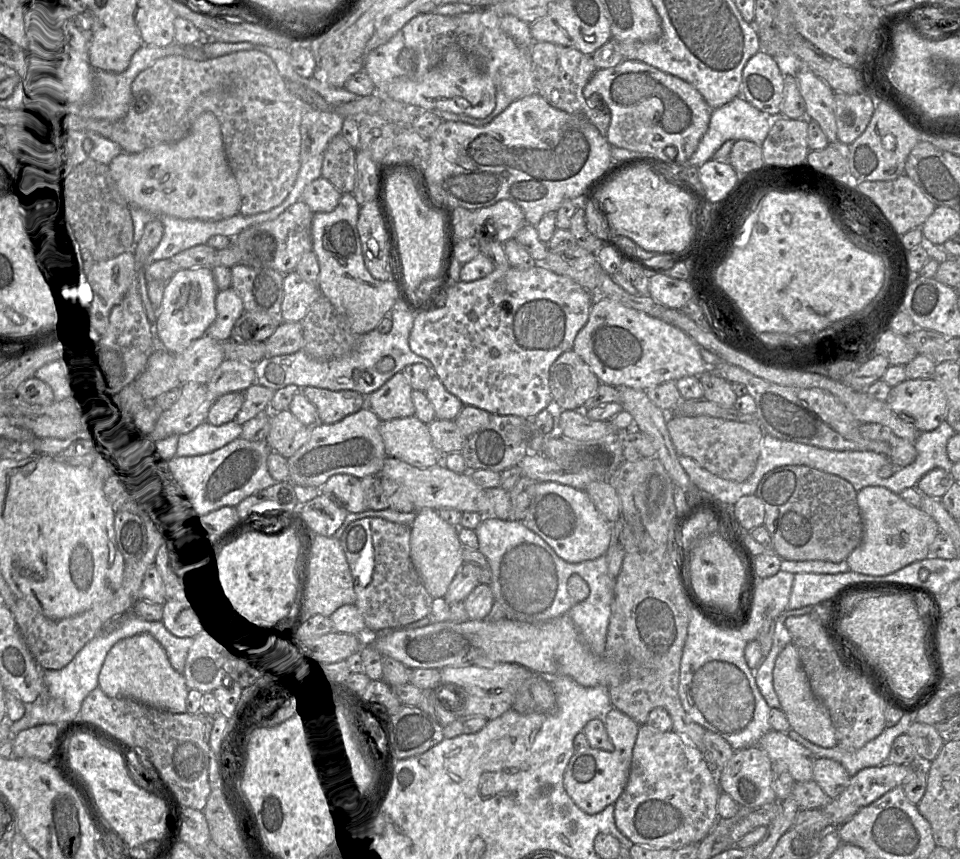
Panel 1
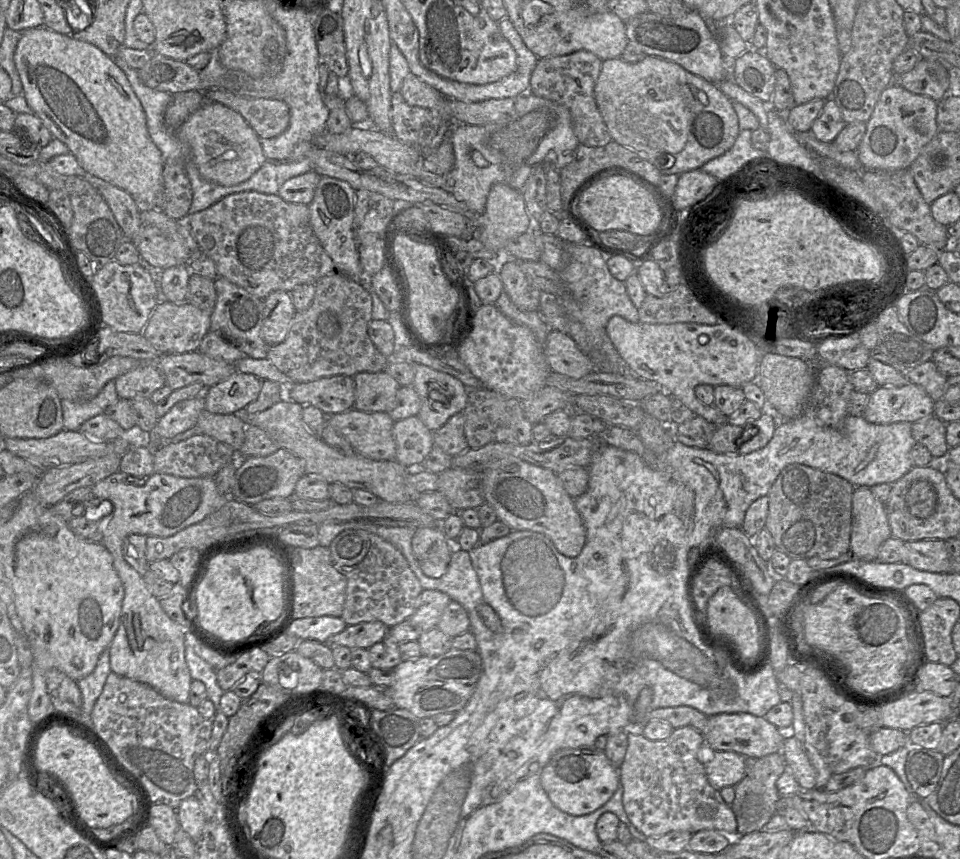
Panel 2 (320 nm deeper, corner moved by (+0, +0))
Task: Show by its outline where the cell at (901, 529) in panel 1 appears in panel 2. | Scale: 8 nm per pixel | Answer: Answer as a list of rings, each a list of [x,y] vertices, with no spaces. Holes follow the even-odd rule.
[[[855,487],[852,496],[852,529],[850,551],[864,561],[875,561],[881,544],[891,537],[885,506],[871,492],[870,487]]]

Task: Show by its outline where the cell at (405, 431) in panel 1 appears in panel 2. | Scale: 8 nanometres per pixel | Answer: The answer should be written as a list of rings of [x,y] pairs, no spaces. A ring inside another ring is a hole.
[[[356,408],[328,416],[330,424],[353,446],[355,451],[373,460],[395,460],[396,442],[393,436],[395,421],[386,412],[363,412]]]

